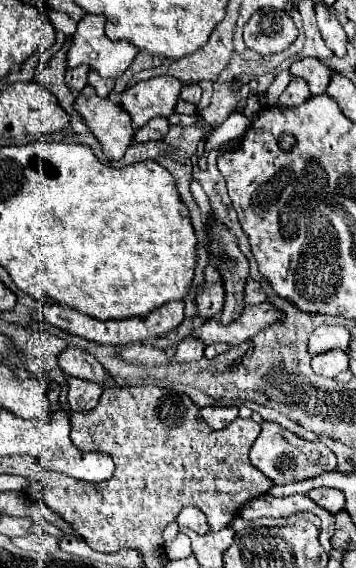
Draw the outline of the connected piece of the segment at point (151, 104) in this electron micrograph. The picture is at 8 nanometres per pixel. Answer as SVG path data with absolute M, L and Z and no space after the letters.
M175 77L139 81L121 95L121 105L131 113L133 127L141 129L153 117L169 117L175 111L183 87L185 83Z

